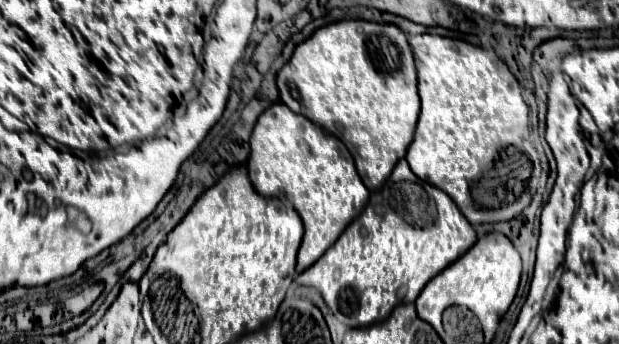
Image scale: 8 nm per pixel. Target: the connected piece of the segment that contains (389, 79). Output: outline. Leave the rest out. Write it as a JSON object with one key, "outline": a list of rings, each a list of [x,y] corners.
{"outline":[[[338,20],[318,28],[308,40],[294,48],[290,60],[276,76],[280,100],[314,124],[338,136],[354,156],[356,170],[368,190],[378,190],[390,176],[396,162],[404,158],[412,142],[416,120],[420,114],[420,98],[416,90],[414,54],[406,34],[396,24],[374,24],[368,20]]]}

